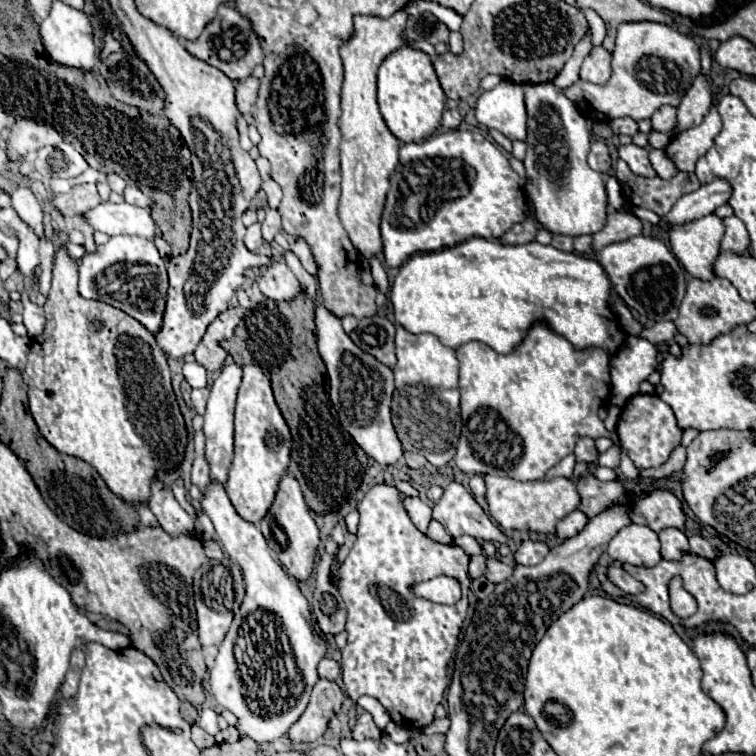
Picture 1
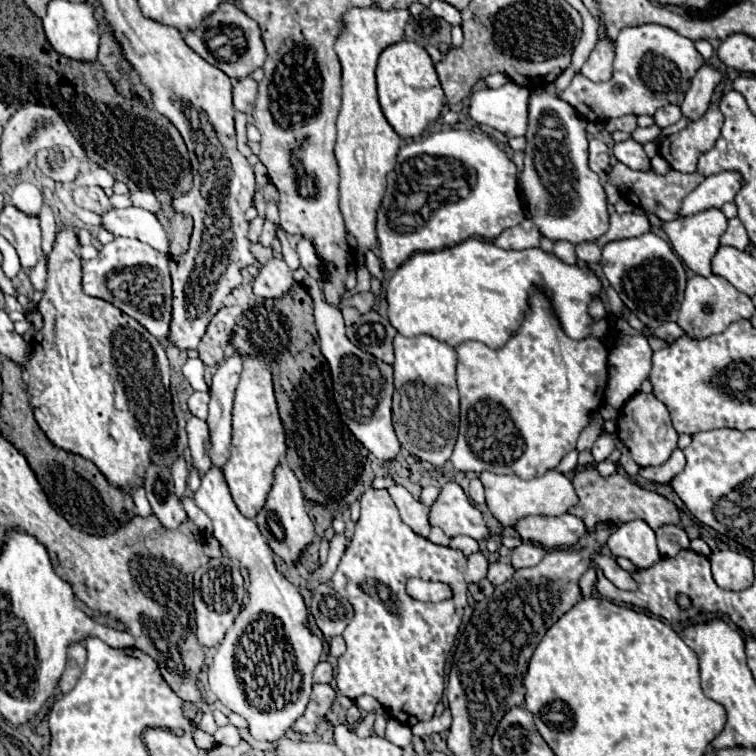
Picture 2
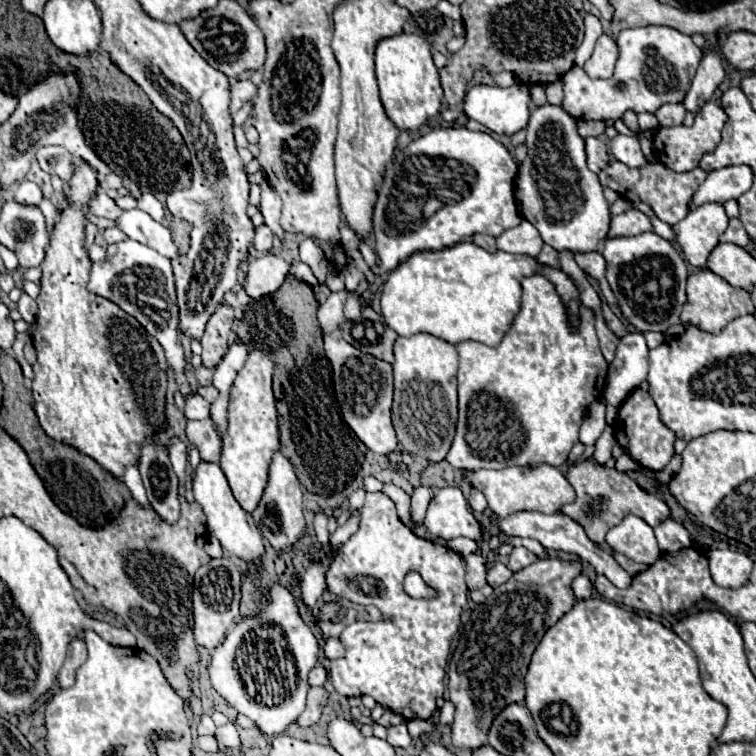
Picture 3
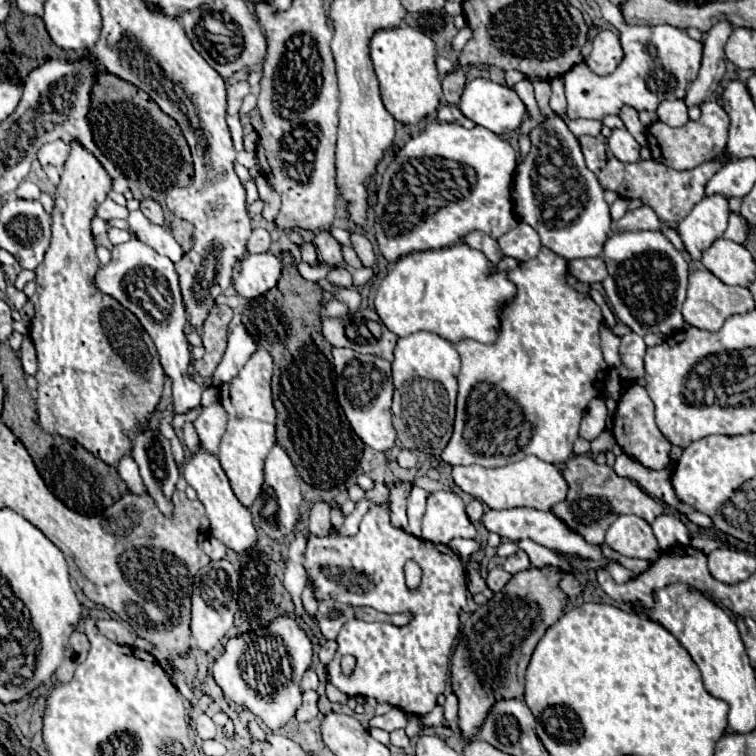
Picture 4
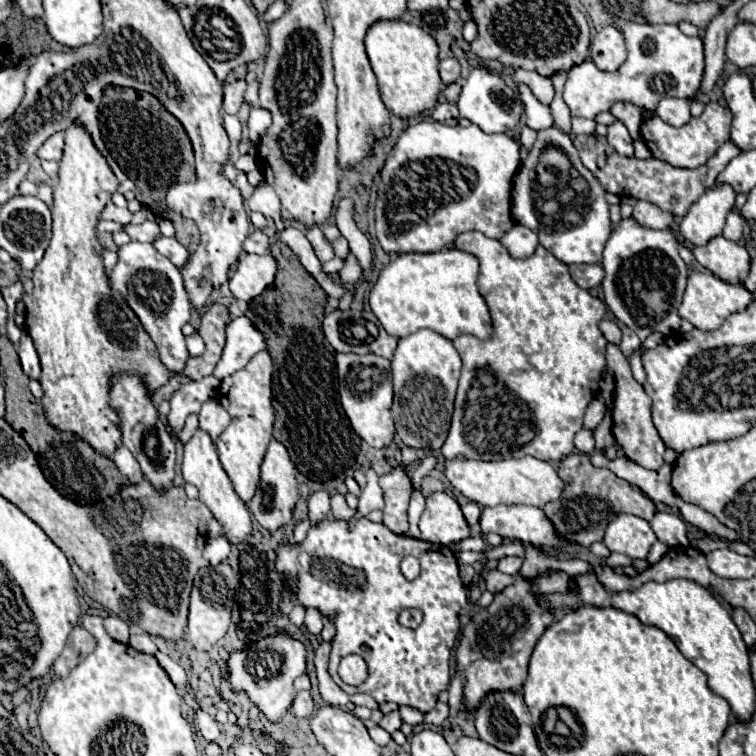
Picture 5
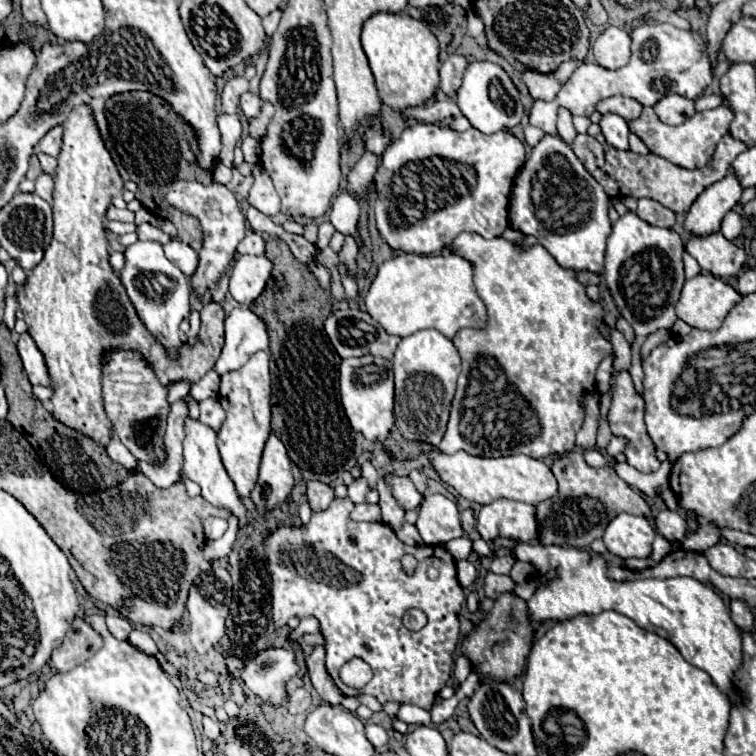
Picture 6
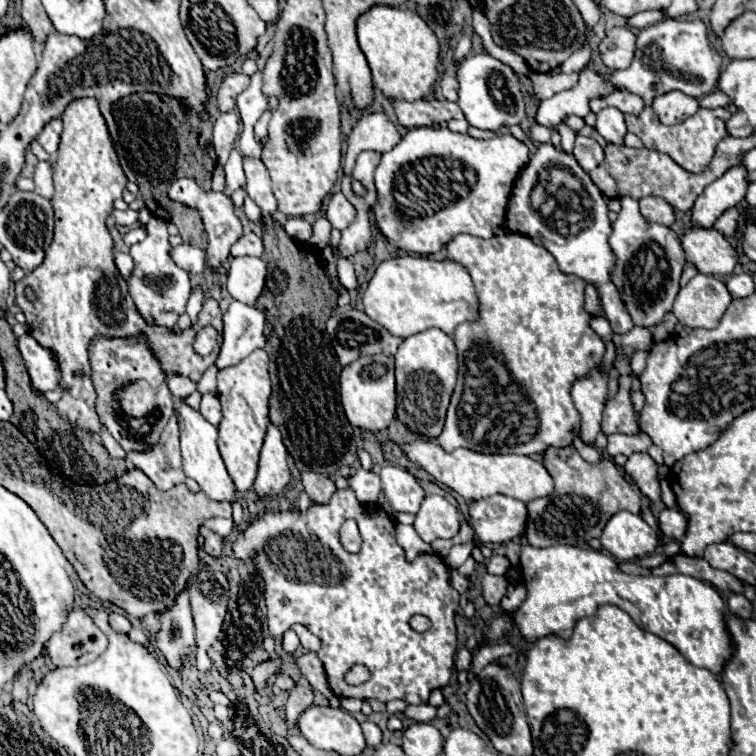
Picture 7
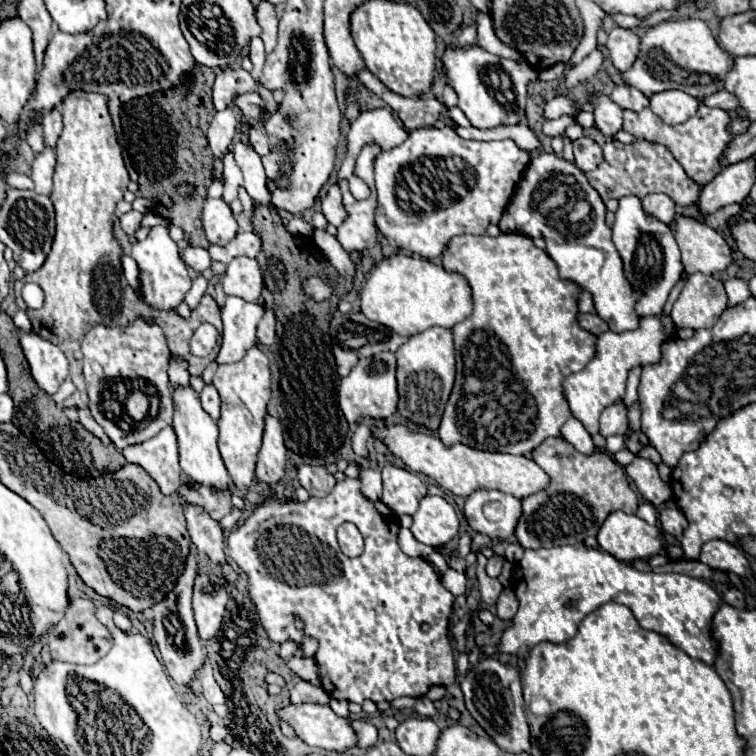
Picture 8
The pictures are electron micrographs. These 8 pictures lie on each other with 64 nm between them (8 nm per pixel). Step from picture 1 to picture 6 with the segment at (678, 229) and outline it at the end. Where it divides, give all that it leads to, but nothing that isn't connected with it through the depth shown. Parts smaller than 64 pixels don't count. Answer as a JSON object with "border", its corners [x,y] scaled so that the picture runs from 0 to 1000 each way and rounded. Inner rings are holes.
{"border":[[[971,228],[958,233],[955,238],[937,246],[915,270],[913,280],[907,283],[905,302],[915,310],[934,312],[952,304],[952,291],[963,278],[968,278],[979,259],[981,259],[981,243]]]}

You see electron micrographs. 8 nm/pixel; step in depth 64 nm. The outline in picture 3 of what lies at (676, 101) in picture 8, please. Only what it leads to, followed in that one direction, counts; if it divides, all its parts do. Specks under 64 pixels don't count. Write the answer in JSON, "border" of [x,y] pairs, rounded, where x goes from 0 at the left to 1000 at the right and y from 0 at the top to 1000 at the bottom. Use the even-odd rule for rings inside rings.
{"border":[[[902,135],[876,138],[868,148],[868,156],[870,156],[873,167],[899,167],[905,161],[905,151],[907,151],[907,143]]]}

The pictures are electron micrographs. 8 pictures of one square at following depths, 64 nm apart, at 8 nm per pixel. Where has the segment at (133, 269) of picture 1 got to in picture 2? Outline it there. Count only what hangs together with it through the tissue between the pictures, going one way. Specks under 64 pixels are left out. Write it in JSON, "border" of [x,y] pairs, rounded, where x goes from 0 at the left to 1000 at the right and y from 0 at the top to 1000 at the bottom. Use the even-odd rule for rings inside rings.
{"border":[[[151,315],[132,331],[130,341],[111,347],[108,381],[114,389],[151,402],[183,423],[214,455],[222,455],[228,423],[228,370],[222,341],[206,333],[201,325],[175,315]]]}

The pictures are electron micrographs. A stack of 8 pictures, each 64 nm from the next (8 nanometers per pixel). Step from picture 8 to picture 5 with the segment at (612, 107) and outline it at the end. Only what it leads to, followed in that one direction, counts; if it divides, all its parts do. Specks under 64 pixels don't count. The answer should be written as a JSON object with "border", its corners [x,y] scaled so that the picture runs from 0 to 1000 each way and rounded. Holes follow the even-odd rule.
{"border":[[[815,159],[804,167],[804,180],[802,180],[804,190],[817,201],[817,204],[825,204],[825,206],[836,206],[839,204],[839,196],[836,196],[836,183],[831,177],[831,169]]]}

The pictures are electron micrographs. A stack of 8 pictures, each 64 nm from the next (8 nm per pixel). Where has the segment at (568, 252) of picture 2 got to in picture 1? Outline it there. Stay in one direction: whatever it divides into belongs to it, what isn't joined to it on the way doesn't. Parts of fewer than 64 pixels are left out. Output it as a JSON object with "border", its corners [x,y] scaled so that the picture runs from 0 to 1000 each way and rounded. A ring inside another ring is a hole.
{"border":[[[730,312],[730,325],[743,333],[759,333],[759,320],[754,312]]]}

